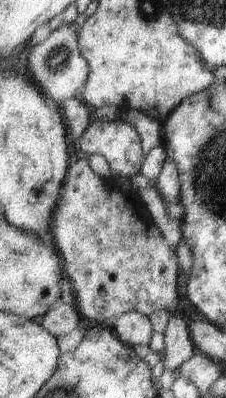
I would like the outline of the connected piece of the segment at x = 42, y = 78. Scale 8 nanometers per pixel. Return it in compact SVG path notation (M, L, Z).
M62 24L40 45L30 49L28 73L53 101L64 104L72 97L82 98L91 76L88 59L80 53L80 33L72 25Z

